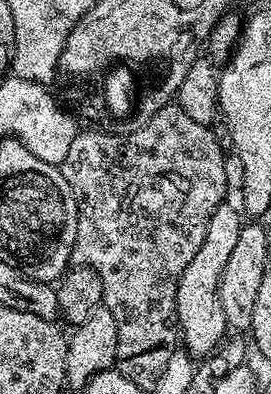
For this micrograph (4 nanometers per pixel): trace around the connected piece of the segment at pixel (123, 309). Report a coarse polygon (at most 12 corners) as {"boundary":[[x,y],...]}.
{"boundary":[[179,105],[74,157],[72,257],[117,360],[167,341],[230,191]]}

